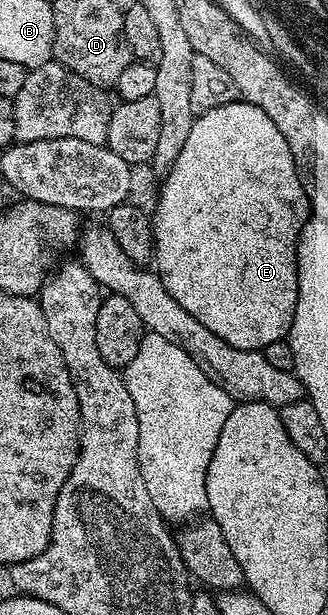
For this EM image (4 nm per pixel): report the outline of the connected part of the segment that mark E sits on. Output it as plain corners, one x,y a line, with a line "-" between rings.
245,101
230,102
221,108
213,108
209,112
198,115
189,128
189,140
185,140
185,148
181,148
181,156
173,164
173,168
162,179
163,187
159,190
159,203
153,209
153,229
155,232
155,253
153,255
153,266
160,280
165,284
169,296
189,312
209,332
221,336
229,344
237,348
262,348
282,342
290,335
291,321
295,315
295,305
299,295
299,277
297,276
297,244
303,231
303,226
312,213
311,204
307,196
307,187
299,176
299,168
293,160
293,152
289,152
289,144
285,144
285,136
277,129
277,124
261,112
253,104

